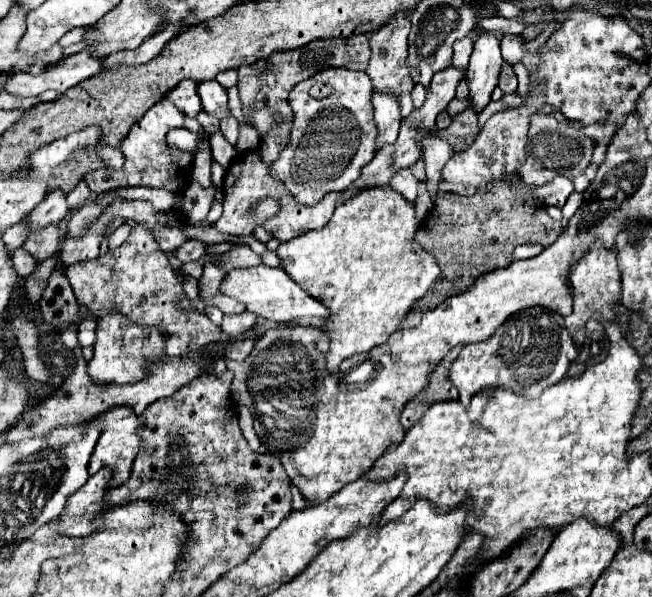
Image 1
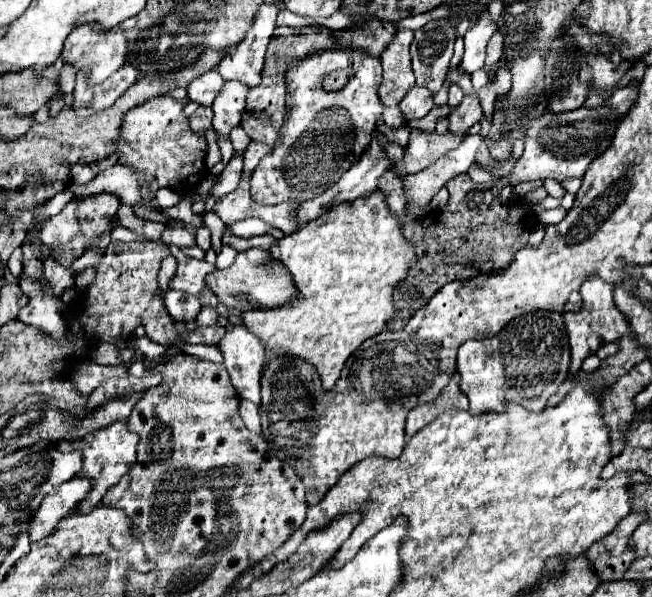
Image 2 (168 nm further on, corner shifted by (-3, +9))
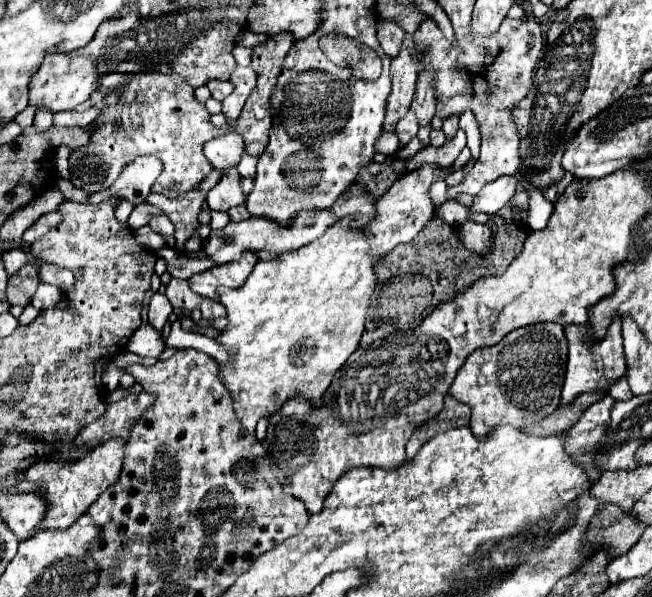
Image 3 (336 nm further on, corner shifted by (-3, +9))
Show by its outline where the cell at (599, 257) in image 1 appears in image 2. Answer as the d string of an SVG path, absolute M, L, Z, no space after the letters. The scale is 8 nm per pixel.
M593 275L581 287L581 295L583 295L583 309L579 313L565 313L563 315L567 337L569 337L569 347L571 347L569 375L579 373L583 361L589 355L595 355L603 343L615 343L629 331L629 323L627 323L625 315L615 307L613 285L601 281L597 275Z

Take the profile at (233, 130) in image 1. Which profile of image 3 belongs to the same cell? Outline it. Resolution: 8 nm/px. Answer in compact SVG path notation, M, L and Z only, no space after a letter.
M245 151L245 155L241 157L241 163L237 165L239 175L243 175L243 177L255 177L255 165L257 165L257 157L253 157L253 155L249 155Z

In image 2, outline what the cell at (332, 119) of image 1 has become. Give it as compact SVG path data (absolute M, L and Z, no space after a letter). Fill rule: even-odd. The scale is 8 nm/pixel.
M351 47L313 51L305 59L287 67L285 123L279 131L273 151L265 155L253 171L253 201L263 205L277 205L283 201L313 199L337 183L337 179L361 159L383 113L383 103L377 95L381 71L379 57L367 55L365 49ZM337 69L353 69L353 75L343 89L325 91L323 79Z

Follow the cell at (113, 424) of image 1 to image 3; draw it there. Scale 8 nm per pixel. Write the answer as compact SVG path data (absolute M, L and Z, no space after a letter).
M113 437L75 461L65 463L65 461L49 461L49 459L43 461L41 459L35 465L31 465L25 471L25 475L29 481L43 483L43 493L49 503L49 509L47 509L47 515L41 527L43 529L65 529L71 523L75 523L89 509L89 505L109 485L113 485L119 479L123 461L125 461L125 439Z

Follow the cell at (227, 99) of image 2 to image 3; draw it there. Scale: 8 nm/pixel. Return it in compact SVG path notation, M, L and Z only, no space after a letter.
M229 121L227 133L223 133L223 135L211 139L209 143L205 143L205 157L221 173L227 167L237 165L239 159L241 159L241 153L245 151L245 143L243 143L241 135L235 131L235 125L233 123L235 121Z

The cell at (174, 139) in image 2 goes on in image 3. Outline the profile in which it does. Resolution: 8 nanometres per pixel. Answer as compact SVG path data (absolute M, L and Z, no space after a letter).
M141 73L129 85L121 85L105 99L105 109L97 117L91 135L91 145L97 145L97 155L89 161L89 167L85 165L85 155L71 155L71 183L89 193L103 191L135 157L155 155L161 159L163 171L151 191L163 193L165 197L179 197L197 187L213 171L209 159L205 159L203 145L223 131L225 127L215 129L211 125L205 105L195 99L193 89L185 79L177 75Z

